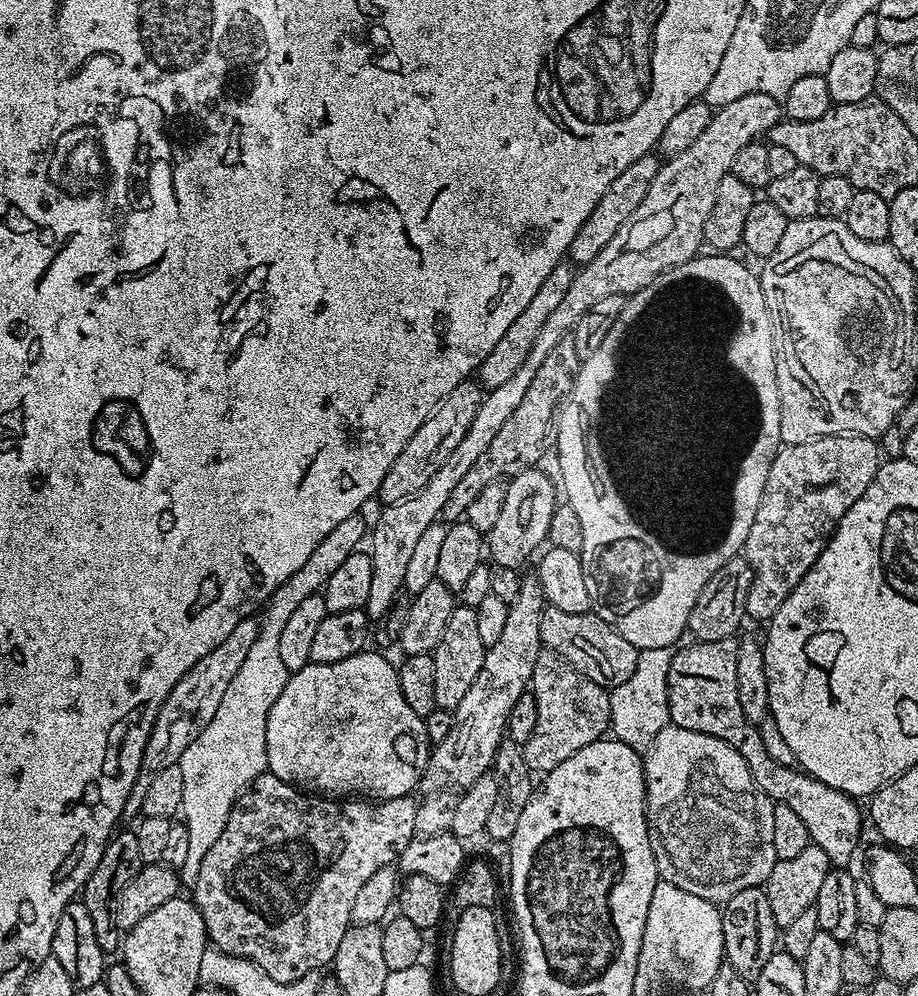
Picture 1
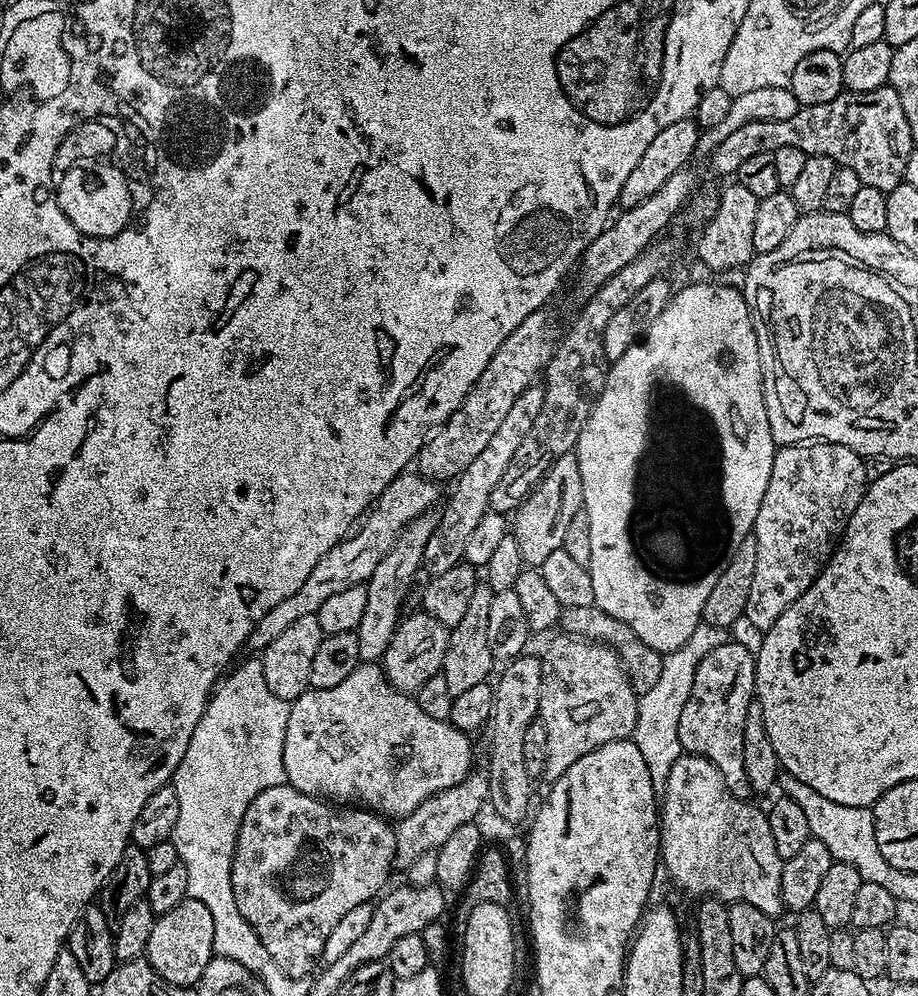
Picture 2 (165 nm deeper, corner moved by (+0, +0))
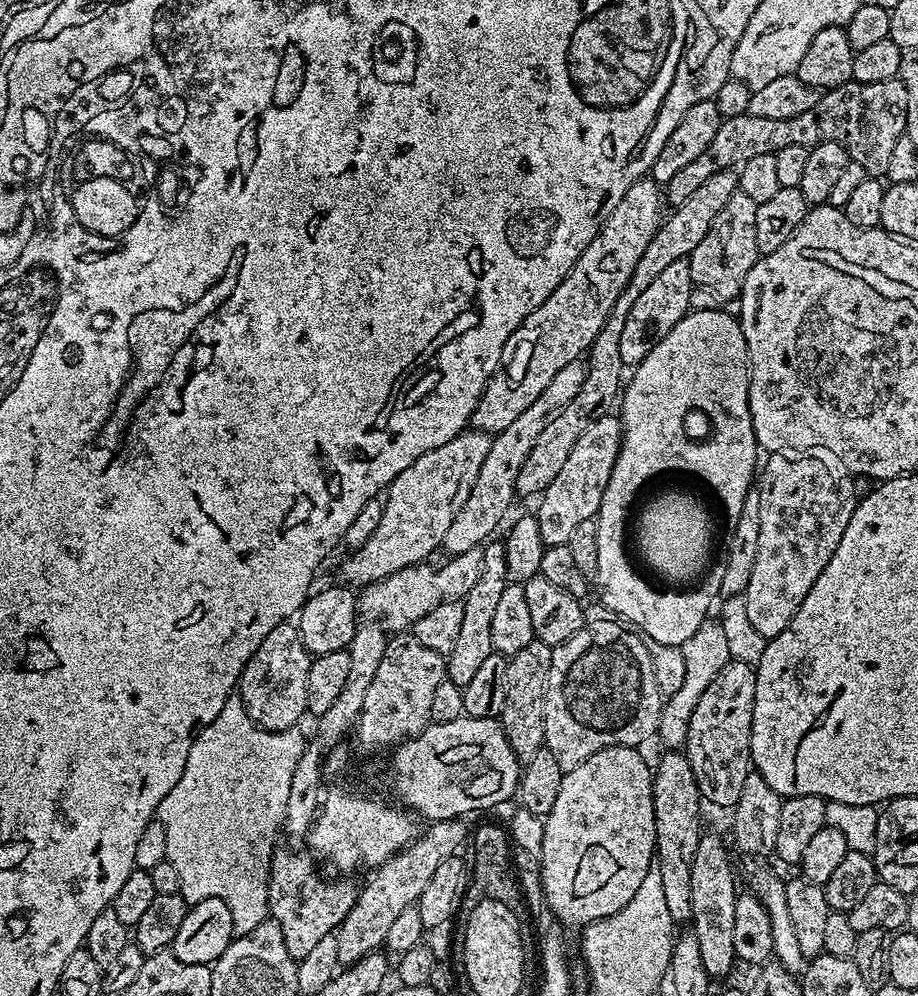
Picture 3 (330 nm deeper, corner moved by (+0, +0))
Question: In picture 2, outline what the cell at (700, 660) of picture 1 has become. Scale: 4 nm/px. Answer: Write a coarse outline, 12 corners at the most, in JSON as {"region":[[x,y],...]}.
{"region":[[727,642],[706,654],[678,723],[730,794],[754,793],[742,762],[756,658]]}

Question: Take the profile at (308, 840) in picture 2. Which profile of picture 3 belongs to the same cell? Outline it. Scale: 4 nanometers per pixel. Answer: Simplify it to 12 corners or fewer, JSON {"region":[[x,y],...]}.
{"region":[[273,867],[268,914],[297,962],[335,933],[357,885]]}

